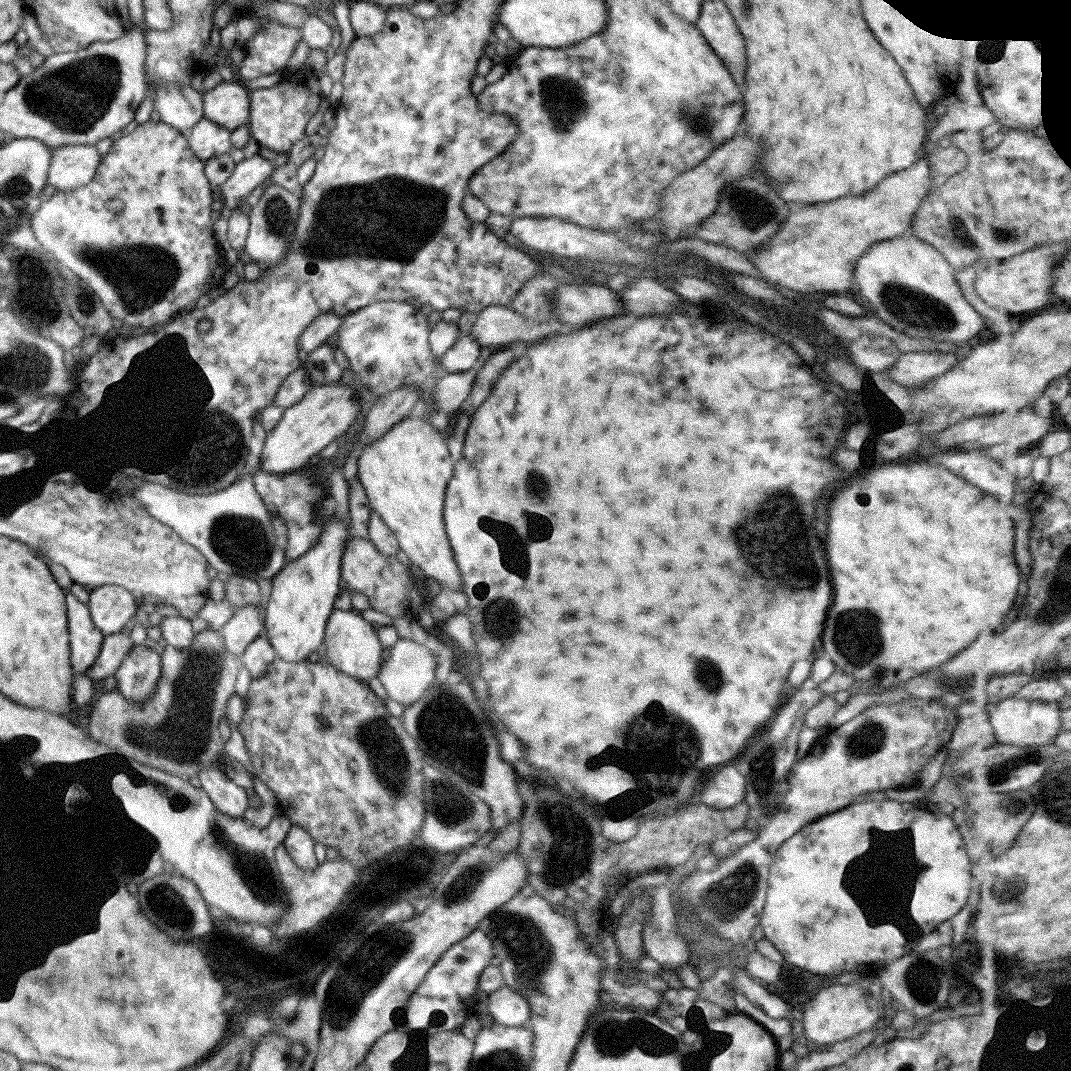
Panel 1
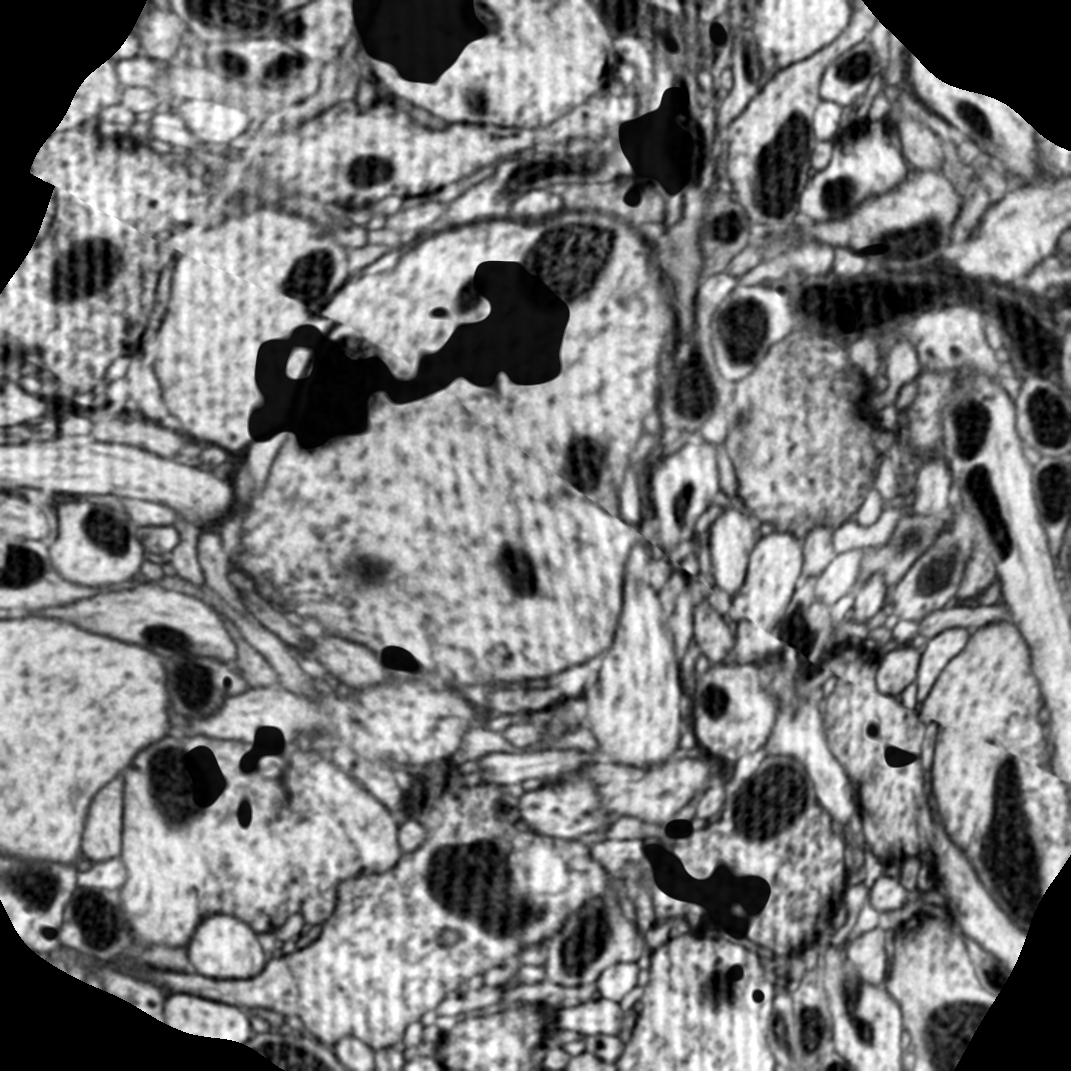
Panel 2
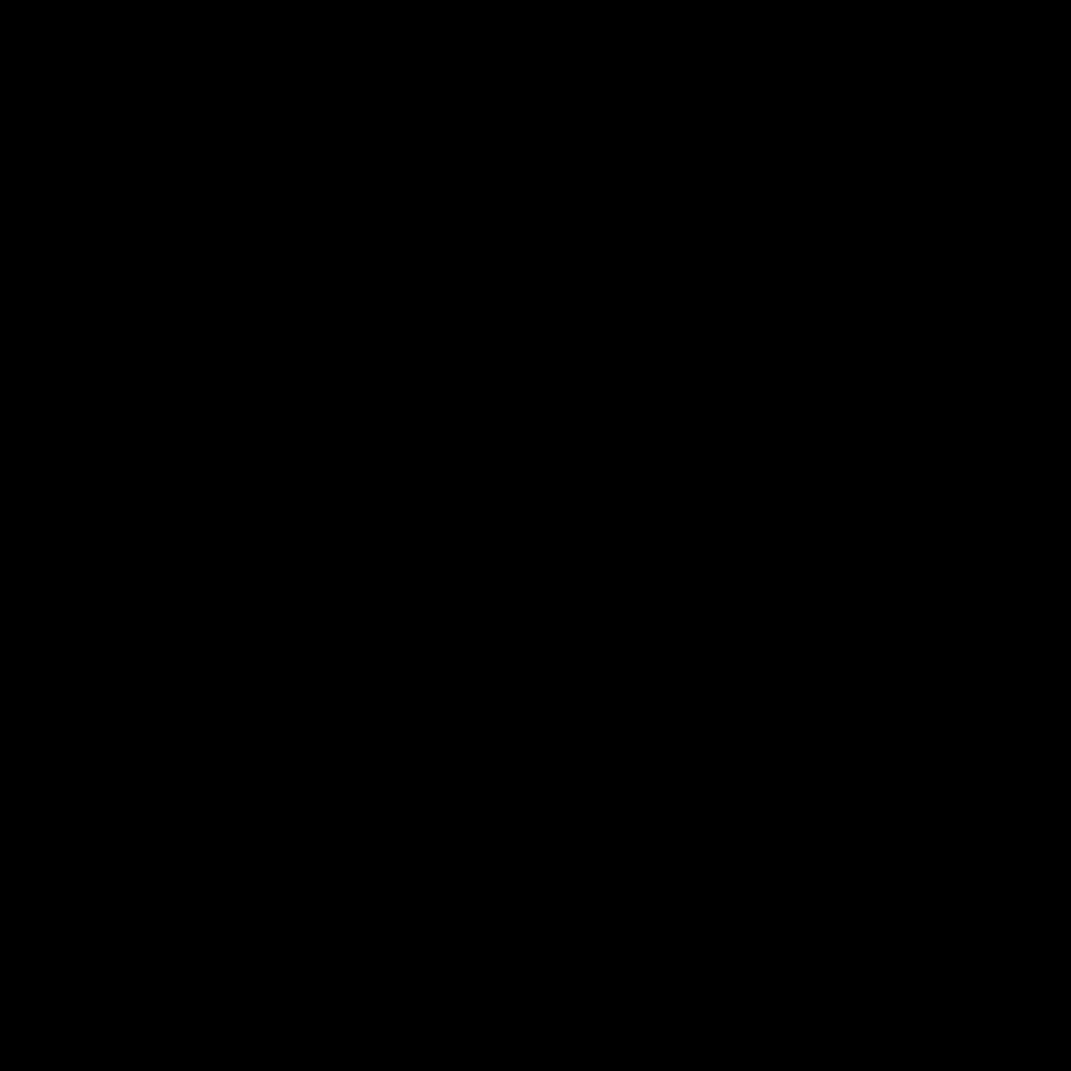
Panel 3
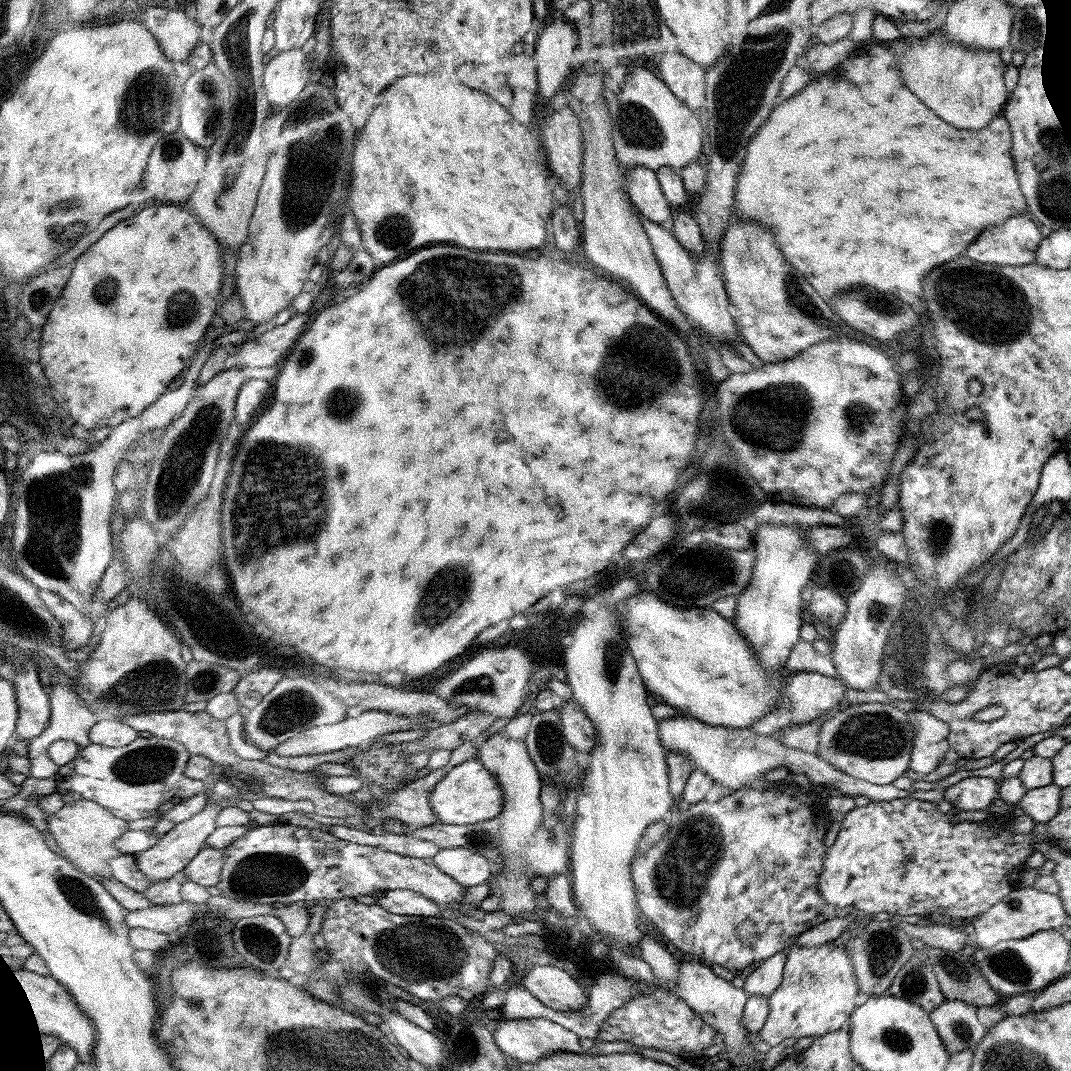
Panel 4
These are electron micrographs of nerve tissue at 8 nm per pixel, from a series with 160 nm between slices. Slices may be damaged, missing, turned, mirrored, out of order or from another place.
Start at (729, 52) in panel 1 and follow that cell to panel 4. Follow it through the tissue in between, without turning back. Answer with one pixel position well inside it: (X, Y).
(1011, 245)

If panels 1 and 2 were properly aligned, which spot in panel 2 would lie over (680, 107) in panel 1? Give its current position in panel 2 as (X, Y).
(183, 784)

